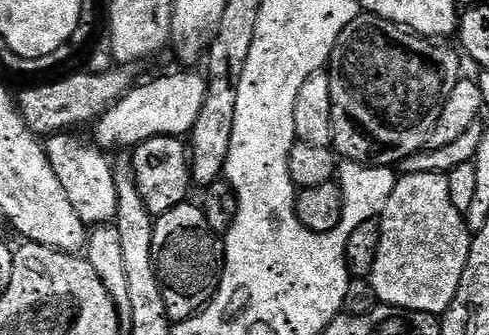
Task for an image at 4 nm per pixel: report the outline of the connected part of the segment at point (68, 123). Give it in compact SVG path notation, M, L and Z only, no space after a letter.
M114 67L106 73L73 73L70 77L61 77L58 81L49 81L46 85L33 85L19 93L21 116L29 124L29 130L35 135L52 135L76 130L76 125L92 126L109 108L121 100L134 88L134 70L129 67Z

